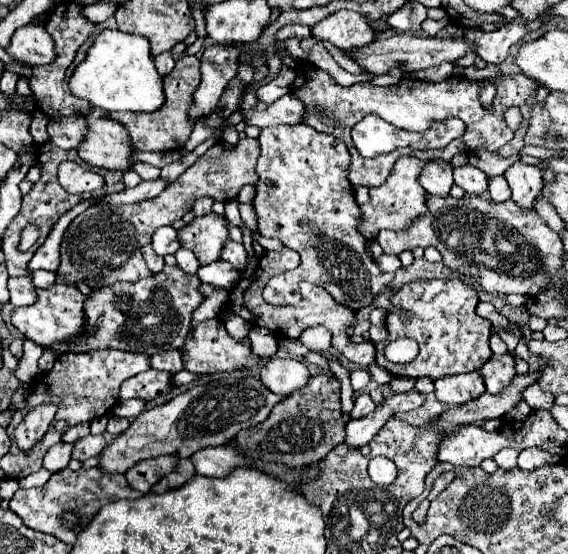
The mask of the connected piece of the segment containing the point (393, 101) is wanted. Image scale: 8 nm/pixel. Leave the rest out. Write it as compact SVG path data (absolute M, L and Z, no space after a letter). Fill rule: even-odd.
M297 61L295 81L293 81L291 93L293 93L293 97L301 99L301 103L305 105L305 115L303 115L301 123L313 127L319 133L333 135L347 145L347 149L351 153L351 167L349 167L351 185L377 187L389 177L393 163L403 155L413 155L421 161L427 161L427 159L429 161L431 159L451 161L451 157L457 153L469 153L473 149L499 151L505 143L509 143L513 137L513 131L505 125L503 109L509 105L519 107L539 87L539 83L535 83L533 79L529 79L525 75L513 75L513 77L501 75L497 81L491 81L491 83L497 87L497 95L493 101L493 109L485 111L481 101L479 101L479 85L475 81L467 81L467 79L457 77L457 75L451 75L449 79L439 81L439 83L403 79L391 87L375 87L371 83L359 83L359 85L343 87L343 85L335 83L335 79L327 71L321 71L307 61ZM369 113L377 113L379 117L385 117L385 121L393 123L395 127L407 129L407 131L425 131L425 127L429 127L429 123L437 121L437 119L459 117L465 123L465 133L461 135L461 139L455 139L445 149L433 149L433 151L397 149L397 151L391 151L385 155L377 155L373 159L361 159L359 151L353 147L353 141L349 141L349 139L351 139L353 125L359 123Z

